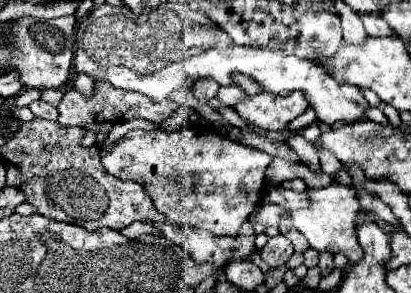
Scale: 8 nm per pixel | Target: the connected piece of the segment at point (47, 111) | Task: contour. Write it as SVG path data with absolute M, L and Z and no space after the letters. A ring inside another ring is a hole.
M35 100L29 104L29 110L39 116L39 118L47 118L47 120L57 120L57 108L43 102L43 100Z

